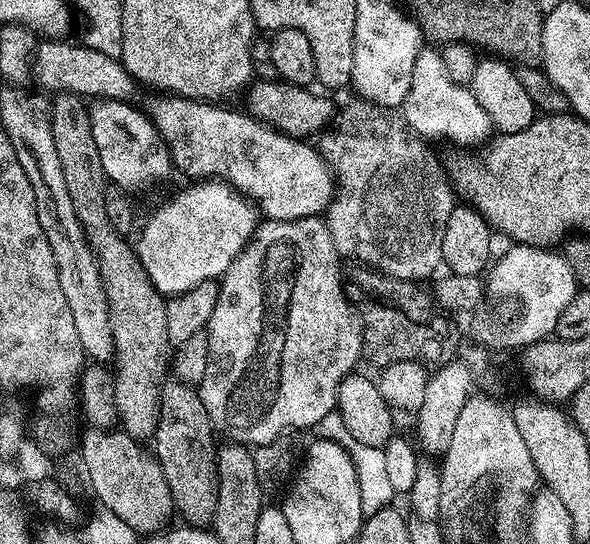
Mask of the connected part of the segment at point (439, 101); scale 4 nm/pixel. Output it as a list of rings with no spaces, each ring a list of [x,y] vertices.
[[[432,45],[421,46],[418,57],[414,57],[414,73],[410,73],[410,91],[404,98],[402,114],[417,136],[430,135],[464,143],[460,145],[479,144],[487,140],[493,130],[490,117],[486,117],[482,105],[474,101],[474,93],[465,84],[451,80],[446,74],[446,65],[442,65],[439,50]]]

